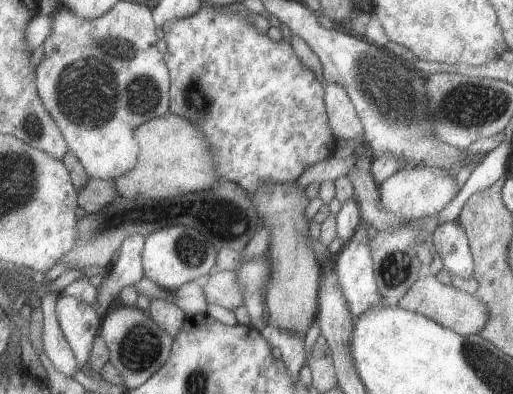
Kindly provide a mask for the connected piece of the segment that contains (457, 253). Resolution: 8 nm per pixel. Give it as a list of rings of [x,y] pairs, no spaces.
[[[456,220],[444,222],[431,235],[436,252],[450,274],[472,279],[474,261],[464,227]]]

